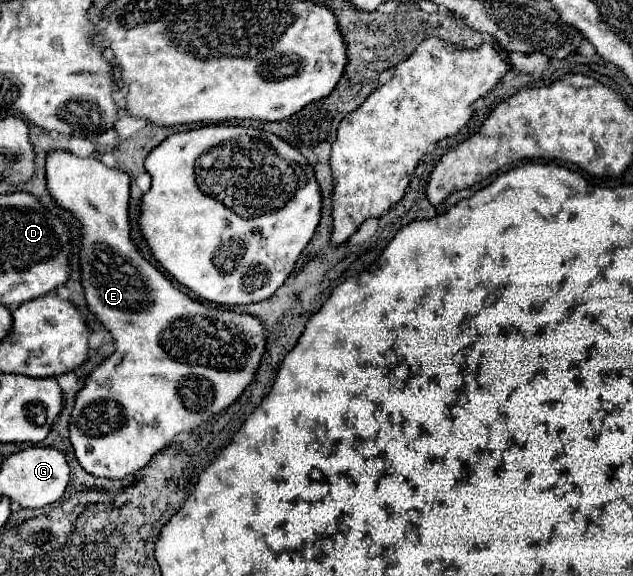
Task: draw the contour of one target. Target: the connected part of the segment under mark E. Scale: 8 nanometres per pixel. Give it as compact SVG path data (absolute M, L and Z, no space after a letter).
M51 150L47 154L47 190L53 198L53 202L57 206L61 206L65 212L73 214L75 220L81 224L81 254L79 254L79 266L81 266L81 284L83 284L83 292L85 292L85 302L91 310L91 314L97 318L97 322L111 332L113 342L115 342L115 352L105 358L97 368L93 368L87 376L85 376L85 384L83 388L77 392L75 398L75 406L71 412L71 420L69 420L69 440L73 444L75 450L75 458L81 464L81 468L93 476L99 478L123 478L131 472L135 472L137 468L143 468L149 458L163 450L167 446L169 440L173 440L179 432L185 430L193 430L197 428L201 422L205 422L209 416L213 416L215 412L221 412L223 408L227 408L229 404L233 404L241 392L245 390L245 386L253 380L253 374L259 366L259 358L263 354L265 348L265 326L249 316L249 314L237 314L231 310L223 310L223 308L209 308L197 300L191 300L187 294L179 292L171 280L165 278L165 274L161 274L153 264L149 264L148 260L141 258L137 248L133 246L131 238L129 238L129 214L127 214L127 202L129 202L129 176L123 170L117 168L107 168L105 164L101 164L97 158L77 158L71 152L65 150Z

